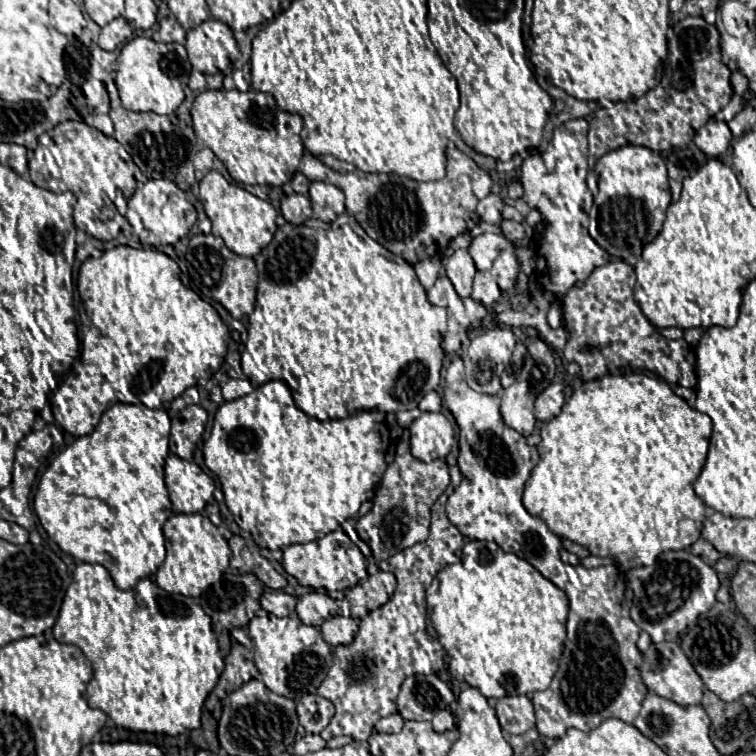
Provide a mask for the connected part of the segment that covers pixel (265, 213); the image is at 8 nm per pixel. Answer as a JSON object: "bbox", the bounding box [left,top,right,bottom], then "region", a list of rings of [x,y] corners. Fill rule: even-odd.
{"bbox":[200,171,276,257],"region":[[[218,171],[206,173],[206,177],[200,181],[200,199],[208,219],[212,221],[212,233],[222,237],[226,247],[236,255],[256,257],[272,241],[276,233],[276,209],[268,201],[248,193],[244,187],[226,181]]]}

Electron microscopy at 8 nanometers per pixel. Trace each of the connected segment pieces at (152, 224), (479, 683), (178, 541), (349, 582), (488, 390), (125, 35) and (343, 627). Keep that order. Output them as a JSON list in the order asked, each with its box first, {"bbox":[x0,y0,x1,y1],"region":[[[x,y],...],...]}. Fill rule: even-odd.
[{"bbox":[128,179,196,245],"region":[[[150,179],[142,185],[142,189],[136,189],[136,193],[128,199],[128,207],[134,209],[140,217],[144,227],[154,233],[162,245],[174,245],[180,241],[190,227],[196,223],[196,209],[194,205],[186,199],[186,193],[172,181],[168,179]]]},{"bbox":[426,541,568,699],"region":[[[470,541],[460,563],[438,571],[426,591],[426,601],[432,627],[452,659],[450,673],[460,683],[476,687],[488,699],[498,699],[500,687],[506,695],[528,695],[550,685],[564,649],[568,599],[564,591],[544,579],[530,563],[496,545],[492,549],[486,541]]]},{"bbox":[156,513,230,597],"region":[[[174,513],[164,523],[166,559],[156,573],[156,585],[168,593],[180,593],[186,597],[198,597],[214,583],[221,580],[230,561],[228,540],[217,532],[207,516],[200,513]]]},{"bbox":[282,529,368,593],"region":[[[336,529],[328,533],[322,539],[304,543],[304,545],[290,545],[284,549],[282,557],[282,567],[288,575],[292,575],[300,585],[312,587],[320,593],[334,593],[334,591],[344,591],[360,583],[362,579],[368,577],[366,573],[366,559],[362,551],[350,541],[350,537],[342,531]]]},{"bbox":[464,327,516,395],"region":[[[494,327],[474,337],[464,353],[466,383],[486,395],[498,395],[502,391],[500,375],[510,363],[516,337],[506,327]]]},{"bbox":[98,17,134,51],"region":[[[124,17],[114,19],[112,23],[108,23],[106,27],[102,27],[100,31],[100,39],[98,45],[104,51],[114,51],[116,47],[124,45],[126,41],[130,41],[134,37],[134,29],[128,25],[128,21]]]},{"bbox":[320,617,358,647],"region":[[[332,617],[328,621],[322,623],[320,627],[322,635],[324,635],[324,641],[330,645],[330,647],[338,647],[338,645],[348,645],[352,643],[356,631],[358,631],[358,621],[352,619],[352,617]]]}]

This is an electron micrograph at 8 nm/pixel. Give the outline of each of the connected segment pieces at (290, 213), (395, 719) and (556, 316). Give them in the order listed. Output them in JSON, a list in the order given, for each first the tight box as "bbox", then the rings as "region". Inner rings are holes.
[{"bbox":[280,195,313,225],"region":[[[285,195],[280,205],[281,215],[292,225],[300,225],[313,215],[310,199],[307,195]]]},{"bbox":[374,713,404,733],"region":[[[394,713],[394,715],[390,715],[390,717],[380,719],[380,721],[374,725],[374,729],[376,729],[378,733],[398,733],[398,731],[402,729],[402,725],[404,725],[404,719],[400,719],[400,713]]]},{"bbox":[546,301,562,329],"region":[[[554,301],[554,303],[550,305],[546,317],[548,317],[548,325],[550,325],[552,329],[562,327],[562,309],[560,309],[560,303],[558,303],[558,301]]]}]

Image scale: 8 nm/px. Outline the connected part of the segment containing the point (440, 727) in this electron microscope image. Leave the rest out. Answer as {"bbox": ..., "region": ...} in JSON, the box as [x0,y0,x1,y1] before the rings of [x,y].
{"bbox":[434,711,454,731],"region":[[[438,711],[436,717],[434,717],[434,725],[436,725],[436,731],[448,731],[454,727],[454,719],[452,719],[452,713],[450,711]]]}

